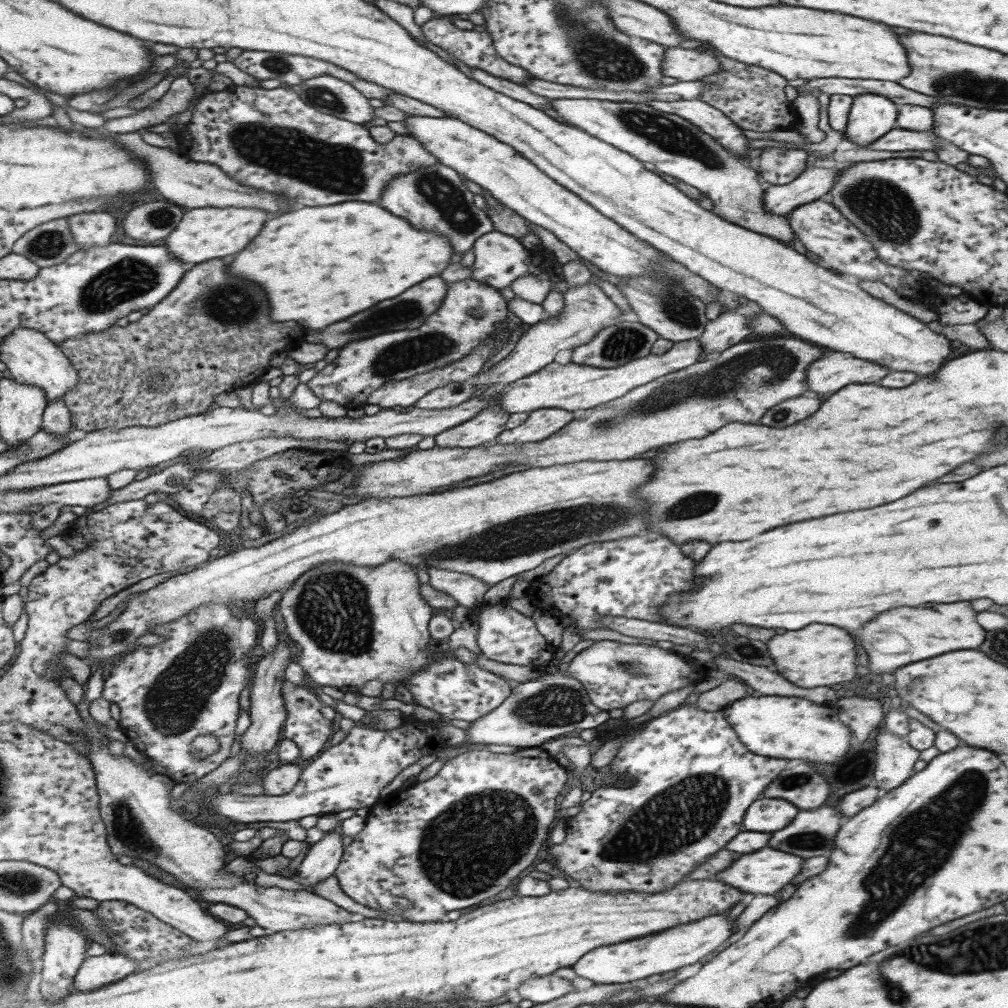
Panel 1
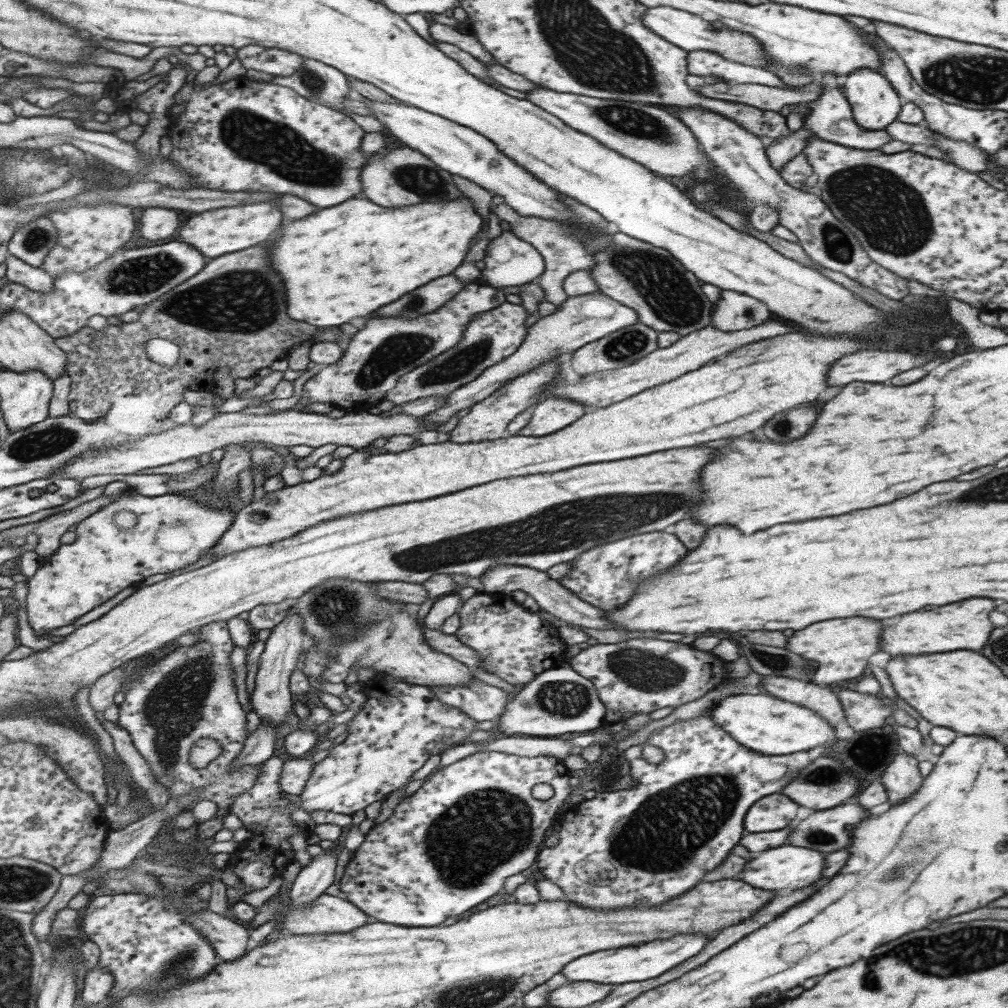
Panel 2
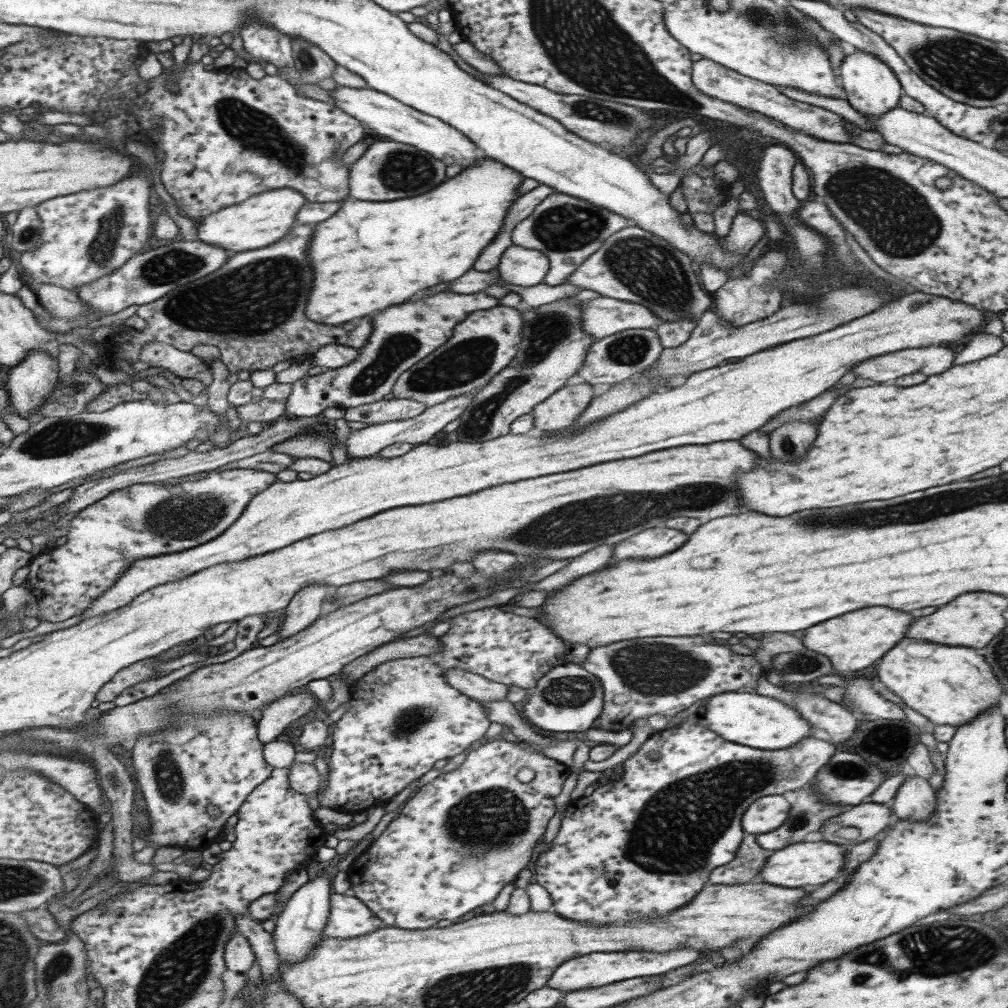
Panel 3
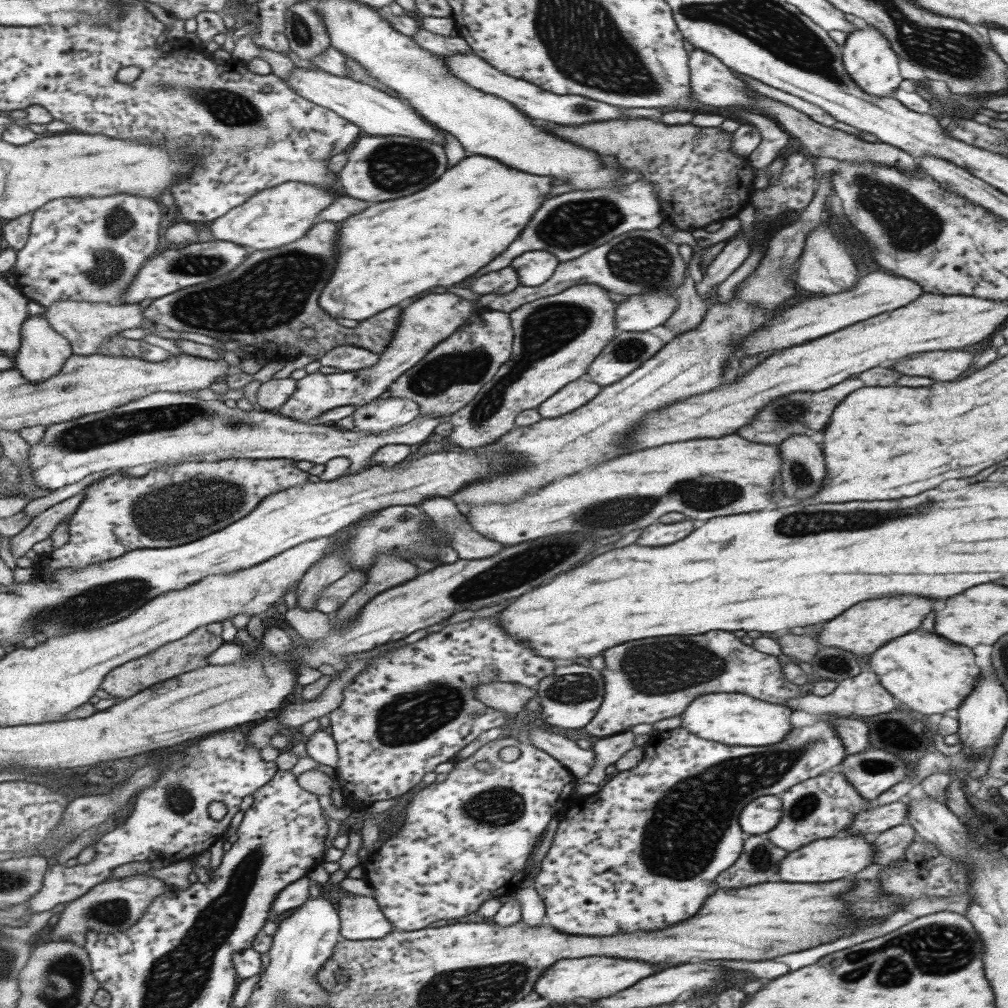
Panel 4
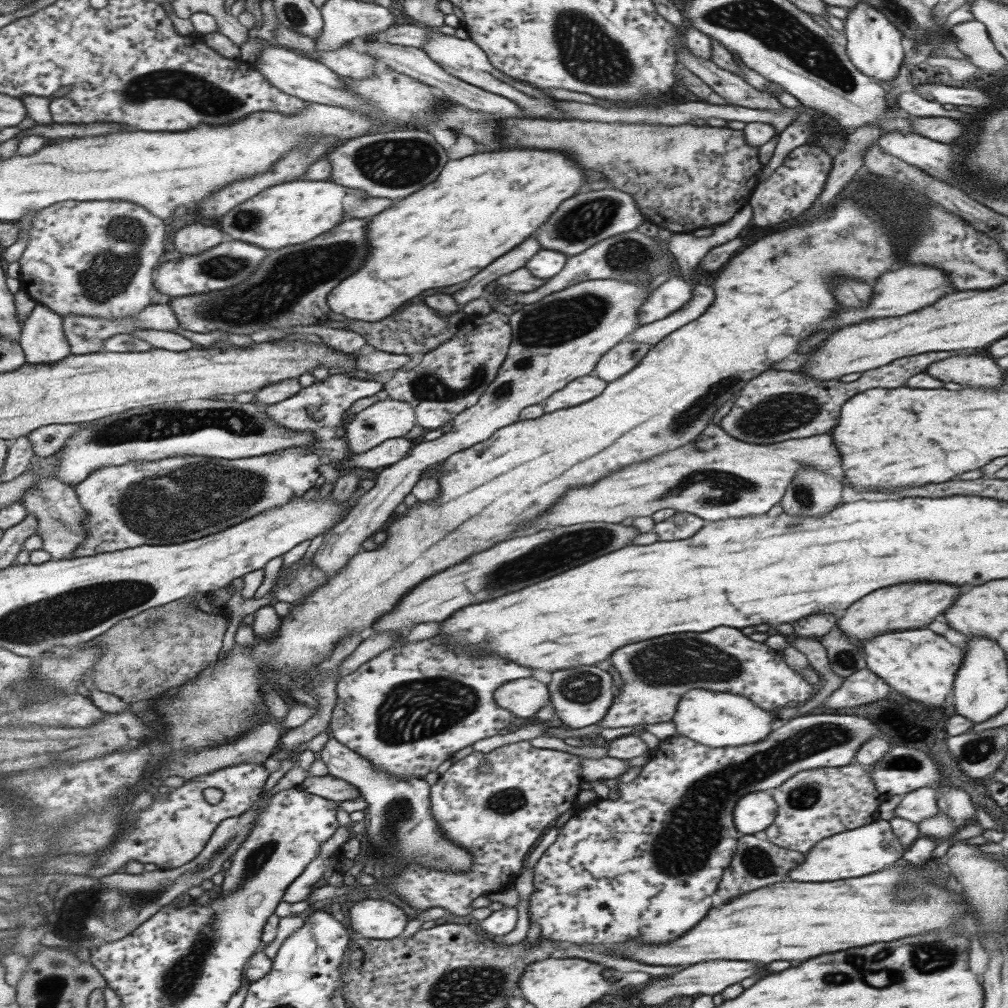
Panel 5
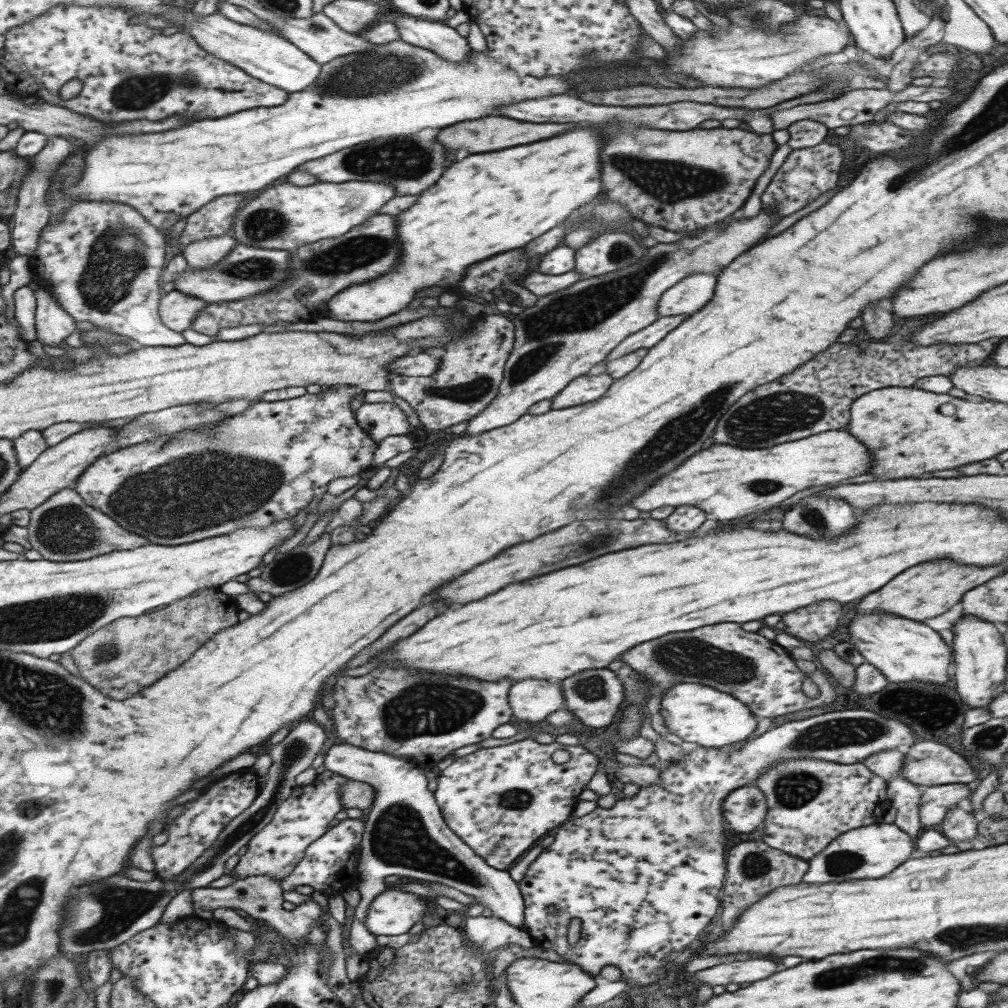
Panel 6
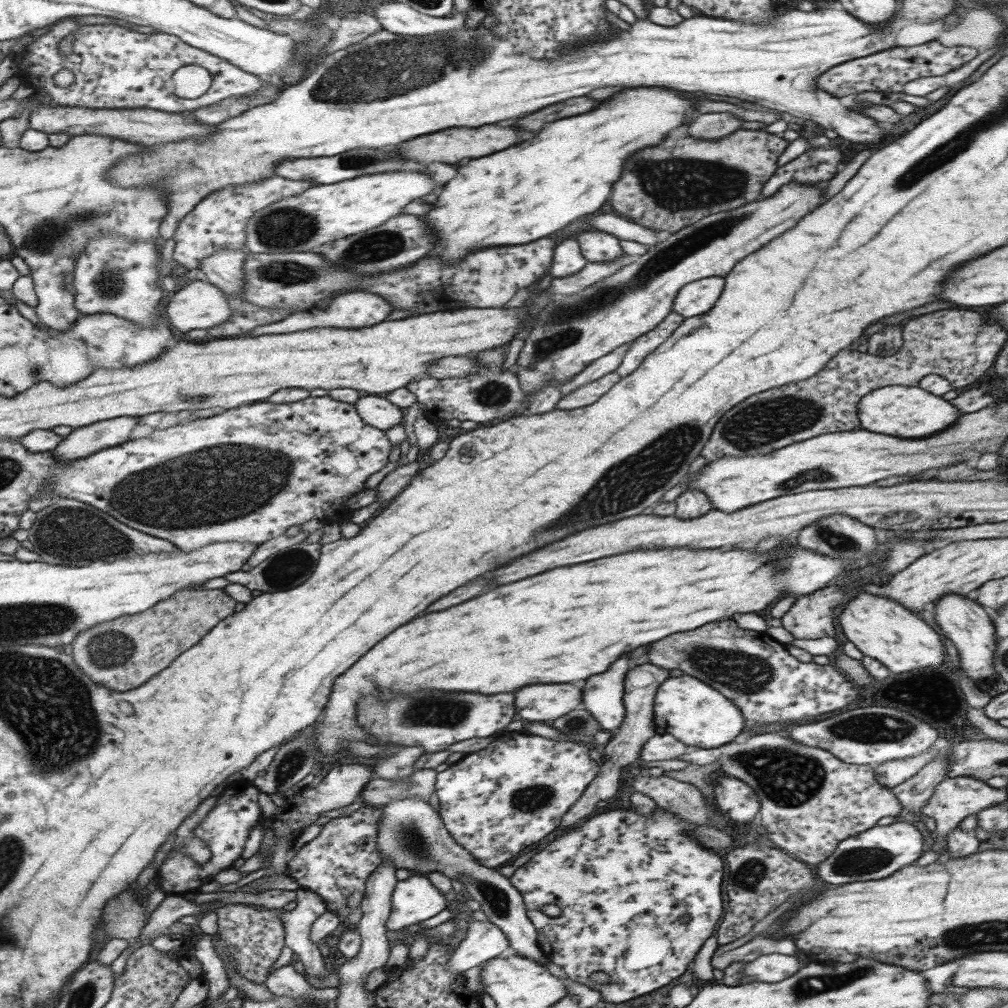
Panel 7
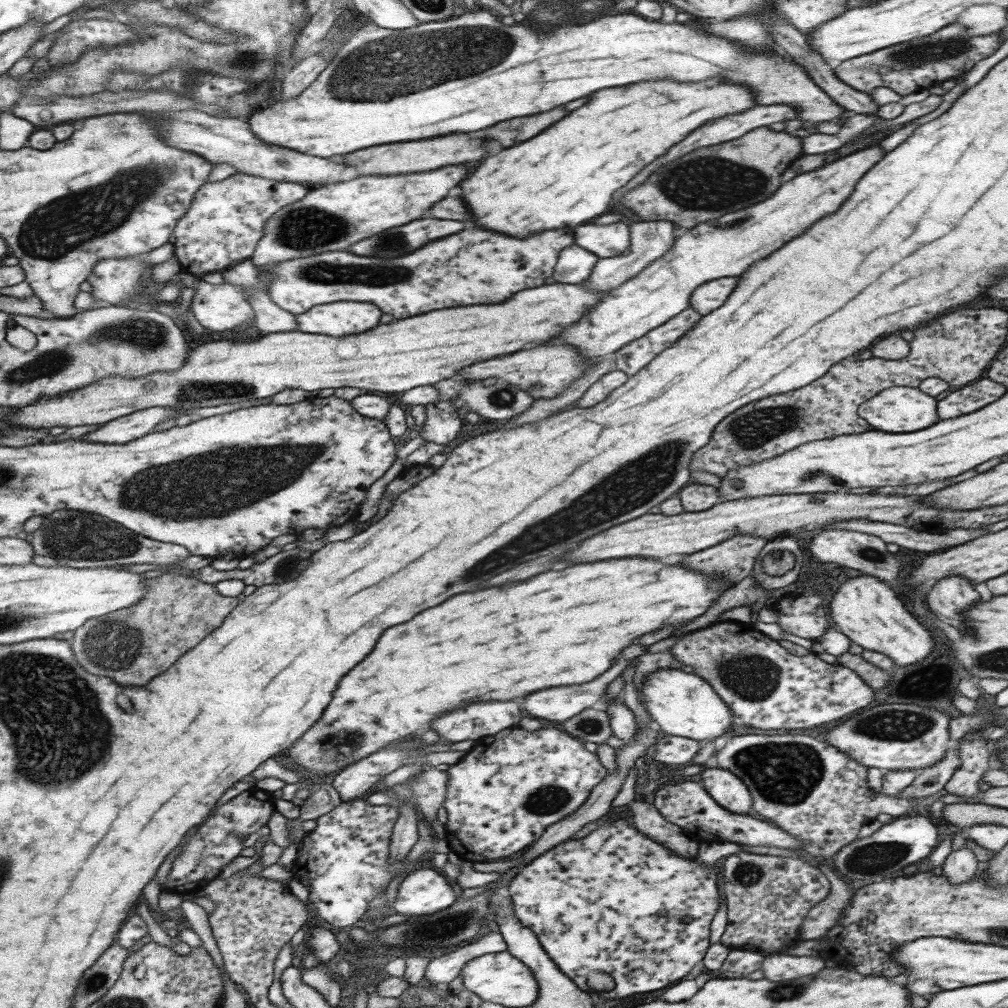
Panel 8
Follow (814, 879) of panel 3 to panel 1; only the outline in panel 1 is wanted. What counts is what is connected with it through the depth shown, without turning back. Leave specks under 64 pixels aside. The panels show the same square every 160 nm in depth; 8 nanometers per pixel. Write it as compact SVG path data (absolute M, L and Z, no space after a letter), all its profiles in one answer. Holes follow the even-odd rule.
M763 846L761 850L757 850L753 854L743 854L741 858L737 858L729 868L725 868L721 872L721 876L717 874L715 880L721 878L723 884L729 884L729 886L733 886L733 888L737 888L745 894L773 894L797 876L801 862L803 860L799 856L785 854L785 852L779 852L779 850L771 850L769 846Z

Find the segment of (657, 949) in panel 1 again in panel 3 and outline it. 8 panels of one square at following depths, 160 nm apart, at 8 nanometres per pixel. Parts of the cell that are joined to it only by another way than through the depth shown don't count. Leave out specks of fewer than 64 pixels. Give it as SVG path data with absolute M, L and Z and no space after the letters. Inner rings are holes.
M683 948L683 950L673 950L673 952L665 952L665 954L647 954L647 952L619 952L619 954L589 954L585 958L571 958L563 962L555 968L550 974L549 982L545 987L557 989L562 994L571 992L571 990L581 990L585 986L603 986L603 984L611 984L611 982L619 982L619 980L627 980L627 978L639 978L639 976L655 976L655 974L663 974L667 970L691 964L697 960L697 952L691 948Z

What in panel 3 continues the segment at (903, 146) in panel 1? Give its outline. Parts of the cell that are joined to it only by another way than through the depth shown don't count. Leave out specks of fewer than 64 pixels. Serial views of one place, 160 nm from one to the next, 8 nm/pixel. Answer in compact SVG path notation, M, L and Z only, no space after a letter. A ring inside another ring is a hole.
M705 58L692 62L690 79L693 86L708 97L718 98L723 102L759 112L793 128L793 130L803 131L804 134L811 135L815 139L835 143L851 142L849 133L844 128L844 124L847 122L838 114L821 107L791 100L791 98L787 98L784 94L781 94L773 85L747 78L738 72L729 70Z

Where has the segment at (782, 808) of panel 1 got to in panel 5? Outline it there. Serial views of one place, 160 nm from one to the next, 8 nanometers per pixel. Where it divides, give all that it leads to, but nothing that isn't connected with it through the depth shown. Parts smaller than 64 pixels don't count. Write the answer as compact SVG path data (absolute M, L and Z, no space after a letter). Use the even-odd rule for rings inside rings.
M753 792L741 796L737 806L733 806L733 824L738 832L753 834L765 830L775 816L775 802L765 792Z

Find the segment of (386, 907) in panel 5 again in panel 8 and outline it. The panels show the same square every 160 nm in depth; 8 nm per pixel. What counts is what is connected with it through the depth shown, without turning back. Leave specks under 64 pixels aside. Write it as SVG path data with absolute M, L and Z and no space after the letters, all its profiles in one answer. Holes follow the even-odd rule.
M435 868L411 871L397 888L391 910L405 917L433 914L456 900L445 876Z

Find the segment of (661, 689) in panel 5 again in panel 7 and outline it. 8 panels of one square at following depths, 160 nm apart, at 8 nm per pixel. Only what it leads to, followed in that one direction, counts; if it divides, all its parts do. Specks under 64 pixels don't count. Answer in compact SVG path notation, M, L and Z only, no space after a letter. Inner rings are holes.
M733 620L709 622L697 630L661 638L659 642L653 642L649 646L647 656L649 656L649 662L655 666L668 671L678 668L683 675L693 676L693 678L713 686L717 692L735 704L745 720L753 720L759 724L813 720L819 714L833 712L833 710L839 711L840 708L851 705L857 696L854 684L830 665L819 665L813 661L799 662L788 653L785 645L776 642L763 632L741 630L735 626Z

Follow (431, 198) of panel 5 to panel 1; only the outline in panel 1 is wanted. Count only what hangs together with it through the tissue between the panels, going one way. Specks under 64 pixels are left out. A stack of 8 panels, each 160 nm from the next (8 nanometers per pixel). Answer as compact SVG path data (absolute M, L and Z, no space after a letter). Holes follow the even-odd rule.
M343 202L337 206L305 206L303 210L269 220L263 234L259 234L259 238L231 262L231 272L253 280L267 290L275 322L295 320L311 330L323 330L439 274L449 264L451 254L451 245L443 236L417 230L407 220L381 210L377 204Z

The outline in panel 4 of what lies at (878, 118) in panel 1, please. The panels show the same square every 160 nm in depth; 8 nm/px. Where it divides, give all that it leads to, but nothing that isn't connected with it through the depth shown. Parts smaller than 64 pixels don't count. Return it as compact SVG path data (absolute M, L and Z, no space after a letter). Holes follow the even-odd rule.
M873 26L853 29L844 40L841 62L851 80L863 92L874 97L889 97L899 86L902 78L898 71L898 57L893 53L885 35Z

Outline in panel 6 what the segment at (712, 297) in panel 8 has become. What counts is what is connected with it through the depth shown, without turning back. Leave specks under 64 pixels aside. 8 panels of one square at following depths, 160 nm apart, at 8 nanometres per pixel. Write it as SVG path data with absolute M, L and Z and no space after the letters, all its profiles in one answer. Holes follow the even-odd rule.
M691 274L670 286L658 300L659 317L693 314L713 296L716 276Z

